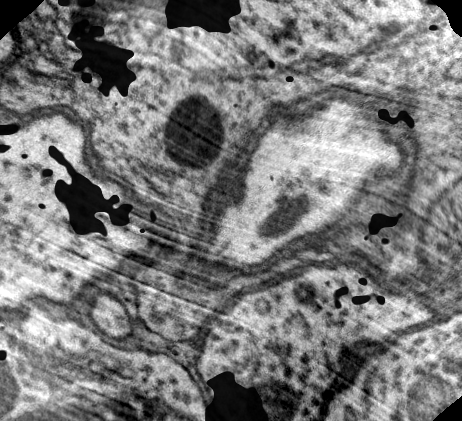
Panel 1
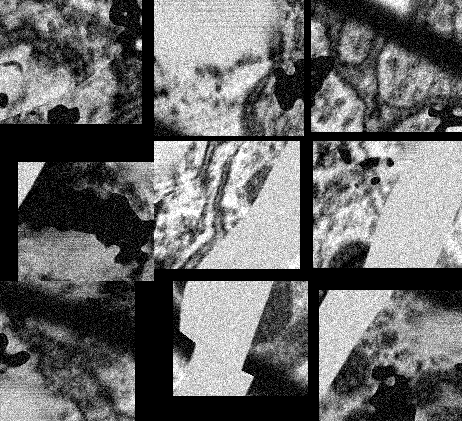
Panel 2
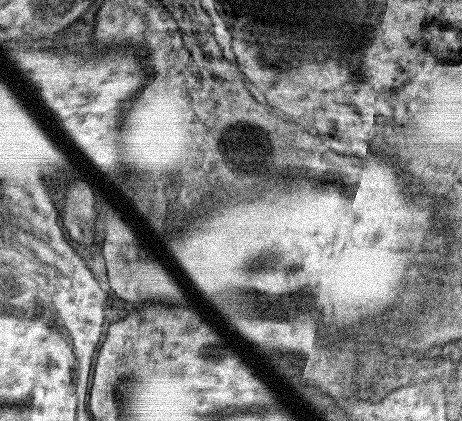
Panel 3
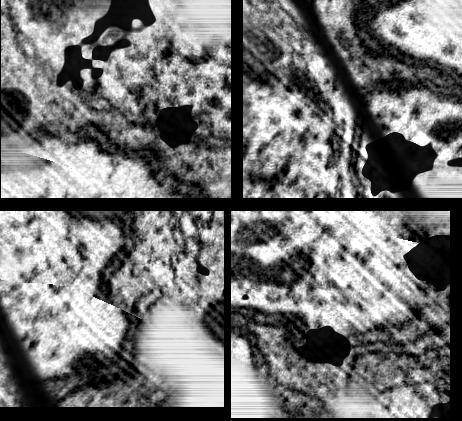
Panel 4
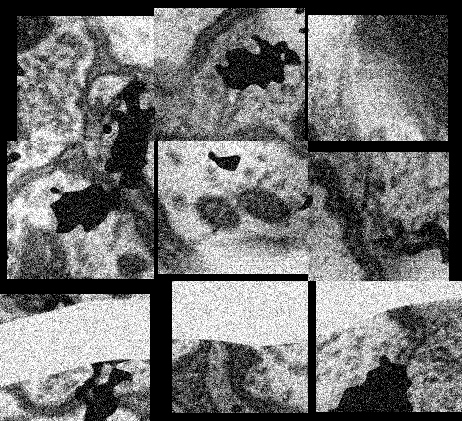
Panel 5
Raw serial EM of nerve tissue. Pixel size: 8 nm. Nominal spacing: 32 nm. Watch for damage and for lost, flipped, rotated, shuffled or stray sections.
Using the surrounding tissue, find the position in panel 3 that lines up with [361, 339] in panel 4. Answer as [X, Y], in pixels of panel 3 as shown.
[369, 333]

